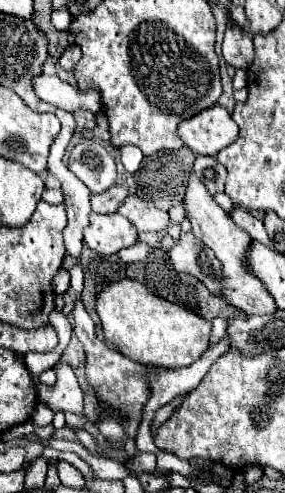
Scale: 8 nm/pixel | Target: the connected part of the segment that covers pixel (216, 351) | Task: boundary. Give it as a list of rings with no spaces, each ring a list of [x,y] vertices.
[[[227,337],[219,343],[219,345],[215,345],[215,347],[211,347],[211,349],[207,349],[205,353],[203,353],[203,357],[199,359],[199,361],[195,361],[193,365],[187,365],[187,367],[179,367],[179,369],[165,369],[165,371],[161,371],[161,369],[151,369],[151,375],[149,375],[149,387],[151,387],[151,399],[149,399],[149,403],[145,405],[145,409],[143,409],[143,421],[141,421],[141,425],[139,425],[139,431],[137,431],[137,439],[135,439],[135,445],[139,445],[137,447],[137,451],[141,453],[141,451],[149,451],[149,453],[155,453],[157,451],[157,447],[155,447],[155,443],[153,443],[153,437],[151,437],[151,419],[153,419],[153,415],[155,415],[155,411],[159,409],[159,407],[163,407],[163,403],[169,403],[171,399],[175,399],[177,395],[181,395],[181,393],[187,393],[187,391],[191,391],[191,389],[195,389],[199,383],[201,383],[201,379],[203,379],[203,375],[209,371],[209,367],[221,357],[221,355],[225,355],[229,351],[229,341],[227,341]]]

